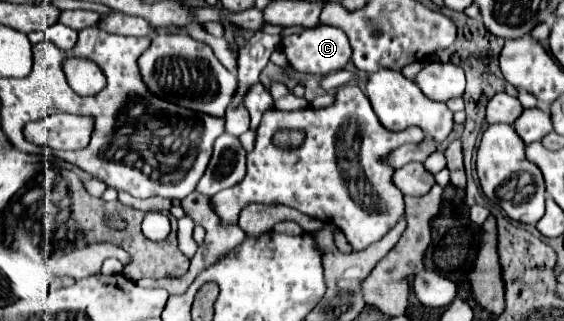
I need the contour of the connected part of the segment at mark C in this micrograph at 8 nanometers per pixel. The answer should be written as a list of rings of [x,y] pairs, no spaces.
[[[318,25],[316,29],[306,29],[300,35],[286,35],[282,39],[282,51],[286,53],[288,63],[294,67],[294,71],[310,75],[328,75],[332,71],[340,71],[352,57],[352,47],[346,33],[330,25]]]

